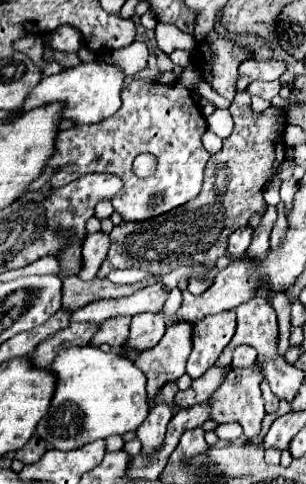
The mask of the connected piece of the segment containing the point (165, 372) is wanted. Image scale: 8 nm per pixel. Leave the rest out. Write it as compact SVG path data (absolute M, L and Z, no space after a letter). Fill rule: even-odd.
M170 325L160 339L158 345L154 345L148 351L142 351L134 365L144 371L148 377L146 391L150 397L150 405L164 381L176 381L180 375L186 373L186 359L192 349L192 325Z

